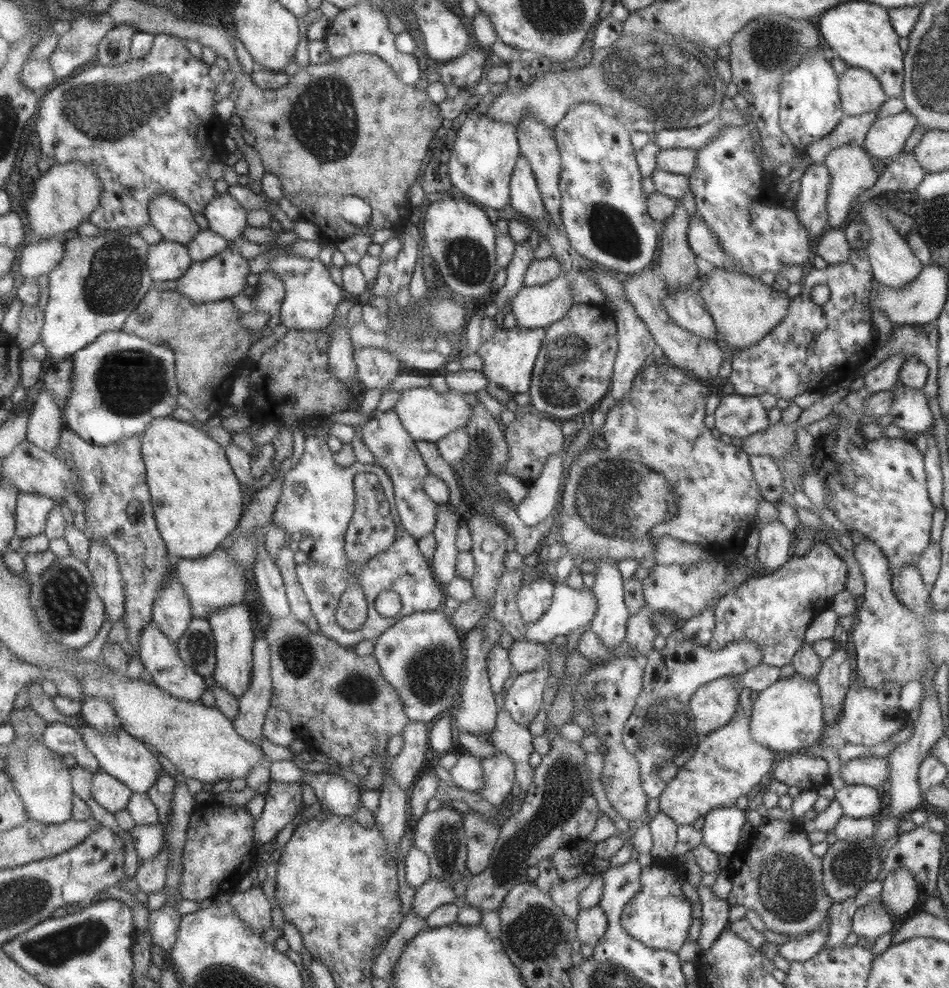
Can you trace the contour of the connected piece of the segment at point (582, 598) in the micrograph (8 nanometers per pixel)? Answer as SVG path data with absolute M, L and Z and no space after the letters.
M555 582L549 608L535 622L526 624L523 639L551 647L554 636L566 636L587 626L597 612L597 605L597 597L591 589L573 589Z

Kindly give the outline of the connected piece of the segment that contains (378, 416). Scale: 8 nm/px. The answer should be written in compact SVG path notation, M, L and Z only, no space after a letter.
M391 411L375 413L372 419L361 427L364 450L370 452L375 463L377 462L377 465L388 473L394 490L394 501L400 524L415 541L419 541L435 528L437 504L425 494L422 488L423 477L427 476L429 472L415 448L414 439L405 432L401 420L397 418L395 412Z

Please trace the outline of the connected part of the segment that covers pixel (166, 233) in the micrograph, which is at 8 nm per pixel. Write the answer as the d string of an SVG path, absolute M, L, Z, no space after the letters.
M169 193L151 199L150 215L151 224L161 231L166 240L186 245L199 232L190 208Z

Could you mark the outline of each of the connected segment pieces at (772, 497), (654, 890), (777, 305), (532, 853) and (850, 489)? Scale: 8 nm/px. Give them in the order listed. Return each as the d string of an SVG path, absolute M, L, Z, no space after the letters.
M751 455L748 456L748 460L754 481L764 500L772 503L779 501L783 492L783 482L774 460L765 455Z
M666 859L653 861L651 866L640 868L640 890L625 904L620 924L627 935L635 938L640 944L654 950L676 953L687 939L693 920L693 905L683 895L679 883L672 878L665 877L664 868L672 868L672 870L680 872L677 862L671 864Z
M715 266L703 274L701 285L697 285L700 298L704 300L704 306L721 338L735 349L754 345L761 340L785 318L789 310L791 298L777 292L771 285L761 283L757 278Z
M557 733L550 743L549 750L542 755L540 763L533 769L532 781L525 793L520 809L514 815L508 814L501 821L498 841L486 868L477 875L470 875L465 889L465 905L481 911L499 910L507 892L524 880L527 869L547 857L551 857L559 848L569 849L578 841L587 839L595 820L601 812L595 803L589 783L589 769L585 765L585 752L578 742L568 741Z
M907 354L889 356L880 362L875 368L868 370L862 376L864 385L855 392L849 392L839 402L833 404L832 414L839 415L841 424L834 430L829 430L825 436L818 437L813 444L811 462L805 468L804 474L813 473L829 490L829 499L826 500L826 508L833 514L834 519L842 523L847 529L855 530L874 542L875 546L883 553L889 563L891 577L898 574L904 564L917 564L921 553L930 545L930 530L933 505L928 497L926 489L926 475L924 472L924 460L921 452L914 446L912 439L904 438L891 440L886 437L877 440L867 440L861 434L859 421L863 417L863 403L877 392L891 389L898 382L898 372L903 359Z

